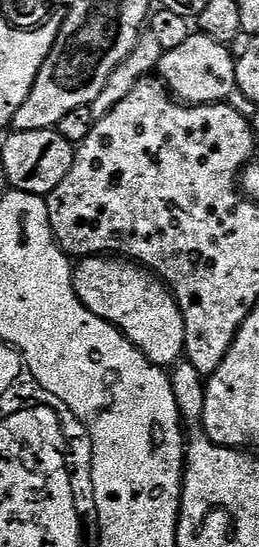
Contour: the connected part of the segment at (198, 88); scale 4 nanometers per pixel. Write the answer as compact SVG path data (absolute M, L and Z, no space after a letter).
M201 32L191 33L190 38L188 40L184 40L184 44L180 44L180 48L172 48L171 50L163 53L162 59L160 60L160 64L158 65L156 71L157 77L161 78L162 81L166 83L166 88L170 91L171 95L183 104L189 104L191 106L213 106L215 104L225 103L229 94L236 89L236 58L233 53L230 55L230 50L231 47L225 42L212 40L208 37L208 35Z

